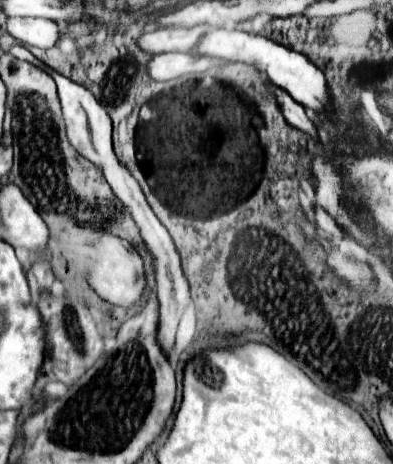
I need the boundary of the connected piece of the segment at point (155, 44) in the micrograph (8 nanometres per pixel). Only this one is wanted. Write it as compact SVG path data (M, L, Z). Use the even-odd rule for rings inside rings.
M199 25L193 29L157 29L153 33L143 33L137 39L137 45L145 49L149 55L165 53L165 51L189 51L197 45L207 27Z

